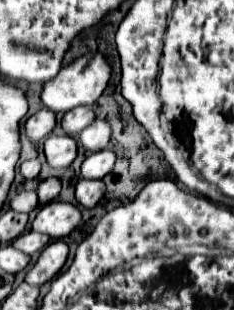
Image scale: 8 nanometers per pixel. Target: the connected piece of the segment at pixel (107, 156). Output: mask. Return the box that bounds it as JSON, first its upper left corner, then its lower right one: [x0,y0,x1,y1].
[81,149,115,179]

